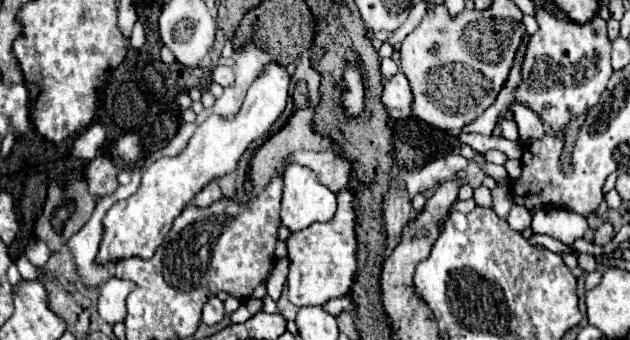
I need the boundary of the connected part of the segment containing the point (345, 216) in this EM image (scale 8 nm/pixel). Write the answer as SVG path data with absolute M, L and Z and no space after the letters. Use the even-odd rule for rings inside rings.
M348 188L337 196L337 210L333 218L326 223L310 225L304 230L292 232L286 240L288 246L288 288L290 302L298 308L302 306L320 306L330 298L344 296L356 272L356 238L354 238L354 210L352 210L352 192Z

